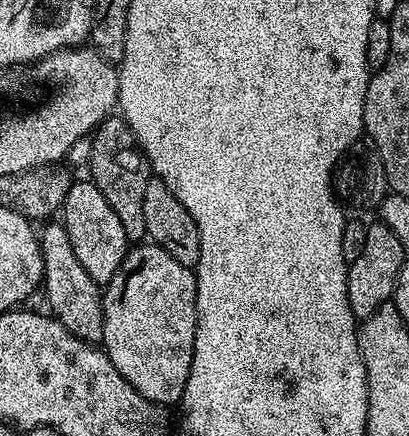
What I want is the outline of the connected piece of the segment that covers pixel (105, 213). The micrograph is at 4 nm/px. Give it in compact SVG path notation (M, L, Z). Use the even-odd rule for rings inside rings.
M72 181L67 198L63 202L61 221L69 232L69 244L73 244L77 260L81 260L81 268L85 268L85 272L89 272L89 276L93 276L95 282L111 282L117 268L121 268L125 260L129 243L125 236L125 228L121 228L121 220L117 220L117 212L109 208L109 200L101 196L94 182Z

